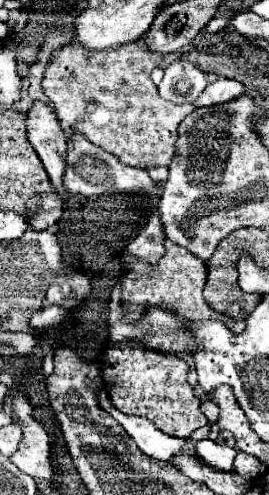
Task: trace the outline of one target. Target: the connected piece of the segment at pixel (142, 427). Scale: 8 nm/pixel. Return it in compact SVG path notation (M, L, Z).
M105 389L99 391L99 405L121 423L121 427L135 439L137 447L149 457L169 461L183 447L183 439L165 435L161 429L155 427L153 421L137 415L125 415L119 409L115 409Z

